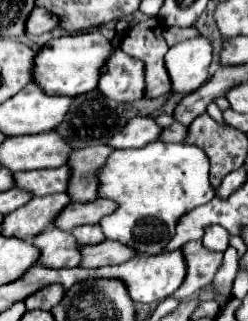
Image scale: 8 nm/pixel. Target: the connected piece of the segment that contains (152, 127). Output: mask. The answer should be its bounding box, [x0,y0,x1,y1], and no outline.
[108,117,164,149]

